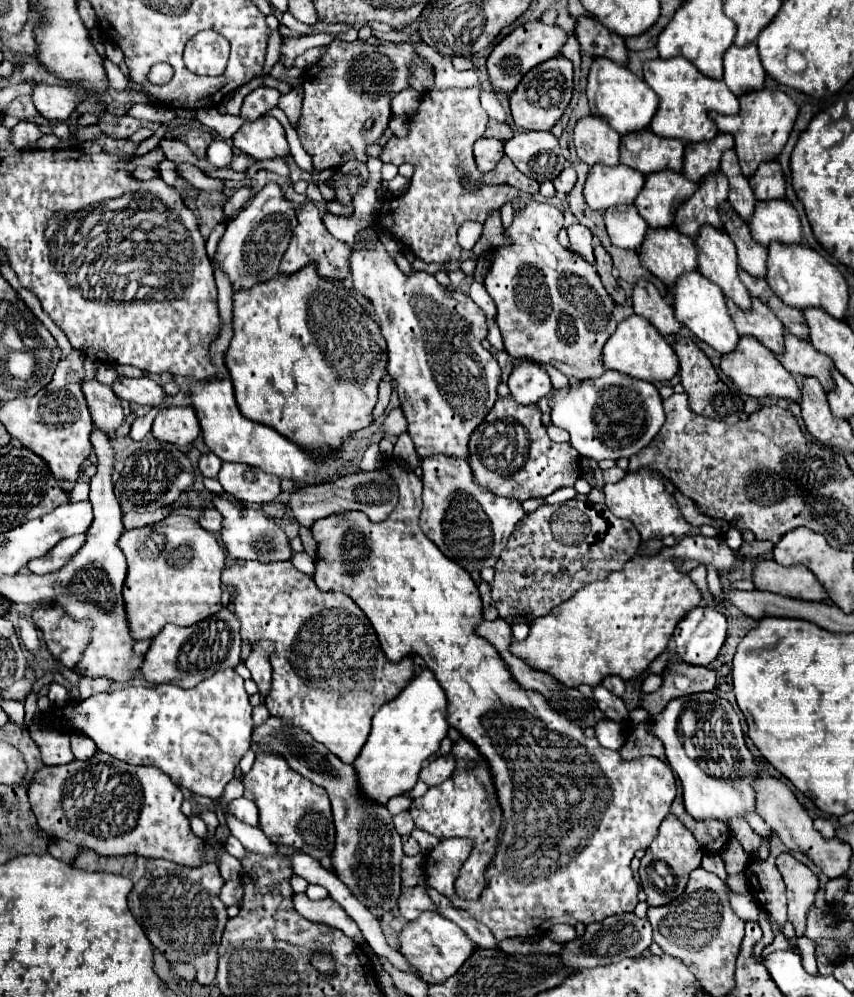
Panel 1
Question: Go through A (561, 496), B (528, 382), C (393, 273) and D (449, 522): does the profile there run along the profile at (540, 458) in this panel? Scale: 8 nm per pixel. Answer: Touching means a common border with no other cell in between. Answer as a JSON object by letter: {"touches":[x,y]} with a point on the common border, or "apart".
{"A":{"touches":[557,489]},"B":{"touches":[520,402]},"C":{"touches":[477,427]},"D":{"touches":[488,488]}}

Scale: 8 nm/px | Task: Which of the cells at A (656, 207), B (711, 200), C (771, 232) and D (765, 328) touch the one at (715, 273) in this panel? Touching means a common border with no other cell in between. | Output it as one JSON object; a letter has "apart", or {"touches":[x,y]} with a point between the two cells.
{"A":"apart","B":{"touches":[711,226]},"C":"apart","D":{"touches":[739,306]}}

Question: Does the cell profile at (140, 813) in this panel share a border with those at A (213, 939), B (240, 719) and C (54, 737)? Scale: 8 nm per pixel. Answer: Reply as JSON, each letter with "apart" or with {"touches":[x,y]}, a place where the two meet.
{"A":{"touches":[142,856]},"B":{"touches":[143,765]},"C":{"touches":[60,764]}}

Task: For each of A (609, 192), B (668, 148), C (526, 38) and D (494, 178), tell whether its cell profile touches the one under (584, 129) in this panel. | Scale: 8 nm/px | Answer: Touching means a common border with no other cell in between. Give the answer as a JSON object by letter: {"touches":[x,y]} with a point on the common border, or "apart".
{"A":{"touches":[604,164]},"B":{"touches":[619,150]},"C":"apart","D":"apart"}

